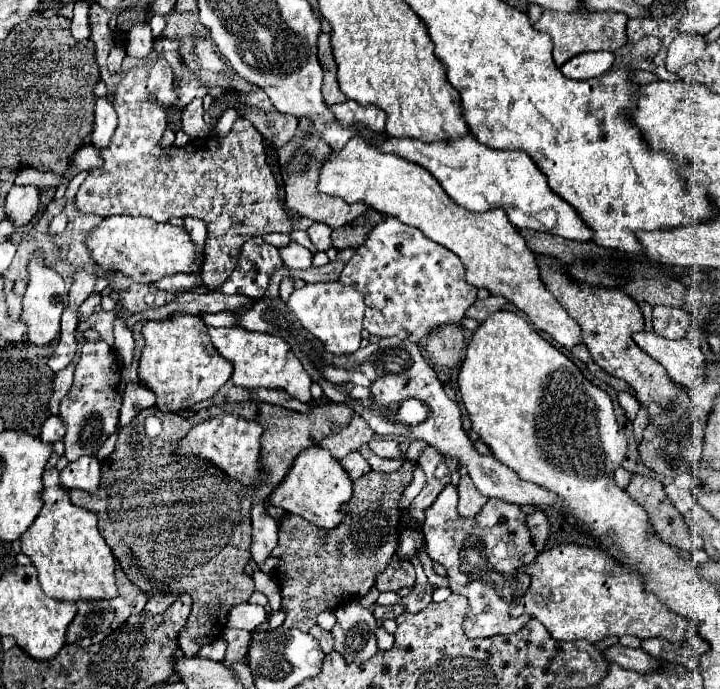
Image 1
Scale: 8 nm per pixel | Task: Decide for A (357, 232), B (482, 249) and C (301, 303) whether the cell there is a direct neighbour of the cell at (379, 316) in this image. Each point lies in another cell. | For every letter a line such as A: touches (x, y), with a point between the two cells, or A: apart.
A: touches (369, 233)
B: touches (436, 243)
C: touches (363, 299)

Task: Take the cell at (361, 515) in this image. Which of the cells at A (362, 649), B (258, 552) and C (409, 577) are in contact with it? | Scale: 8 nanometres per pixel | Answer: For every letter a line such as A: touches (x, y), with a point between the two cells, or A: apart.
A: touches (344, 604)
B: touches (277, 540)
C: touches (383, 568)

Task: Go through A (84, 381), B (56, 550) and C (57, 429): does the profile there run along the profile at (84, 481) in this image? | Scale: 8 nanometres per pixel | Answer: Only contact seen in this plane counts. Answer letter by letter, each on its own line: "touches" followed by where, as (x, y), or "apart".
A: touches (82, 455)
B: touches (61, 483)
C: apart

